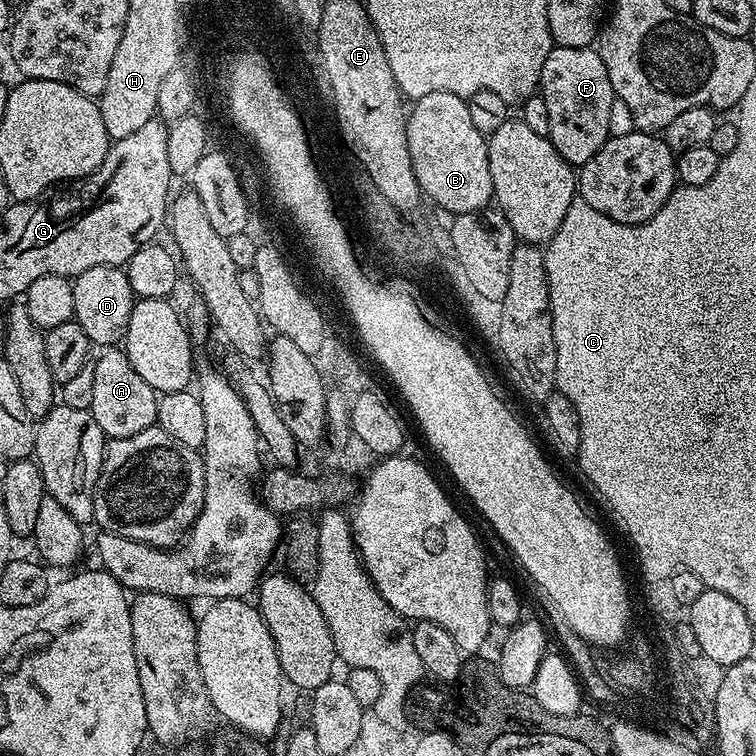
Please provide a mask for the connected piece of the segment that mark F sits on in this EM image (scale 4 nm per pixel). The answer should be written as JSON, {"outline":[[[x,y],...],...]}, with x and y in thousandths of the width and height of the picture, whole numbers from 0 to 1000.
{"outline":[[[730,62],[722,82],[717,82],[712,126],[722,135],[722,151],[728,151],[725,185],[751,217],[774,217],[796,198],[811,173],[812,123],[807,98],[802,98],[802,87],[787,62]]]}

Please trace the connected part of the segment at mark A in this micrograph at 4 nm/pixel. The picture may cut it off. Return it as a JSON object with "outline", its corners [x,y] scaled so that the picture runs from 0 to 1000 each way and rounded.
{"outline":[[[148,458],[134,466],[138,467],[132,472],[128,470],[122,481],[124,532],[119,544],[124,558],[135,563],[139,578],[149,582],[188,574],[188,569],[206,561],[209,521],[184,497],[183,489],[172,484],[172,474],[157,459]]]}

